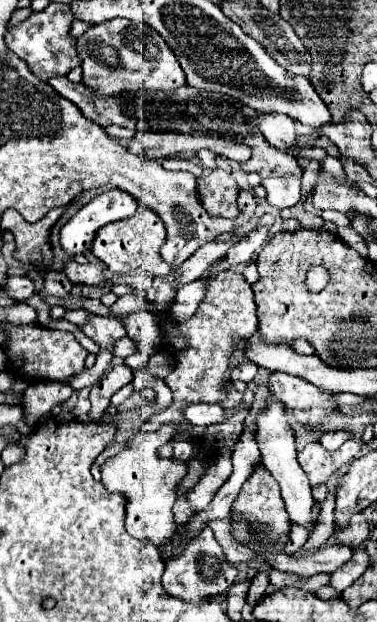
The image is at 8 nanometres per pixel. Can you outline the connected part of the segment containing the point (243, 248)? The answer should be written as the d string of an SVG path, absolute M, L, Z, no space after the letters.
M259 227L257 231L251 231L249 235L245 235L237 245L233 245L233 247L227 251L225 261L227 261L229 265L233 265L233 267L251 261L251 259L257 255L257 251L263 247L265 239L269 237L267 231L269 231L267 227Z

